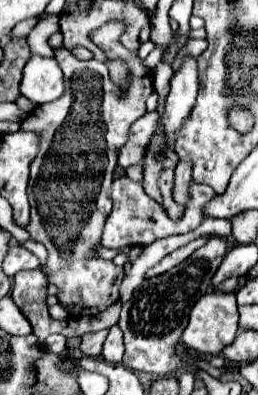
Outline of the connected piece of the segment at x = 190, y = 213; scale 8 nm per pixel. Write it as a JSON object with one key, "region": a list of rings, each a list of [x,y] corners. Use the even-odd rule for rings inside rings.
{"region":[[[121,176],[121,178],[113,180],[113,194],[111,196],[113,196],[113,210],[105,220],[105,228],[103,228],[103,236],[101,236],[99,244],[107,246],[107,248],[121,250],[125,246],[147,246],[147,244],[151,244],[159,238],[195,230],[205,220],[203,206],[209,200],[213,200],[217,194],[209,186],[207,188],[195,188],[195,182],[193,182],[191,184],[191,204],[185,206],[185,216],[179,222],[173,222],[165,214],[165,208],[161,204],[157,204],[153,198],[149,198],[141,184],[135,184],[133,180],[127,180],[127,176]]]}

